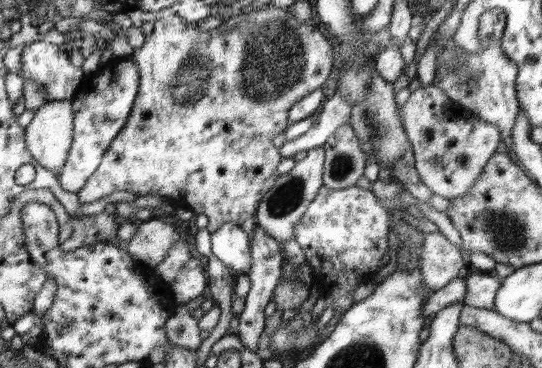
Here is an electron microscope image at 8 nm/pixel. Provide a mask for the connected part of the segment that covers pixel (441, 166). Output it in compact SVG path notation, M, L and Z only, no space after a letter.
M434 84L416 89L401 107L405 133L413 148L415 167L422 182L448 200L467 194L492 155L501 149L498 127L475 117Z

